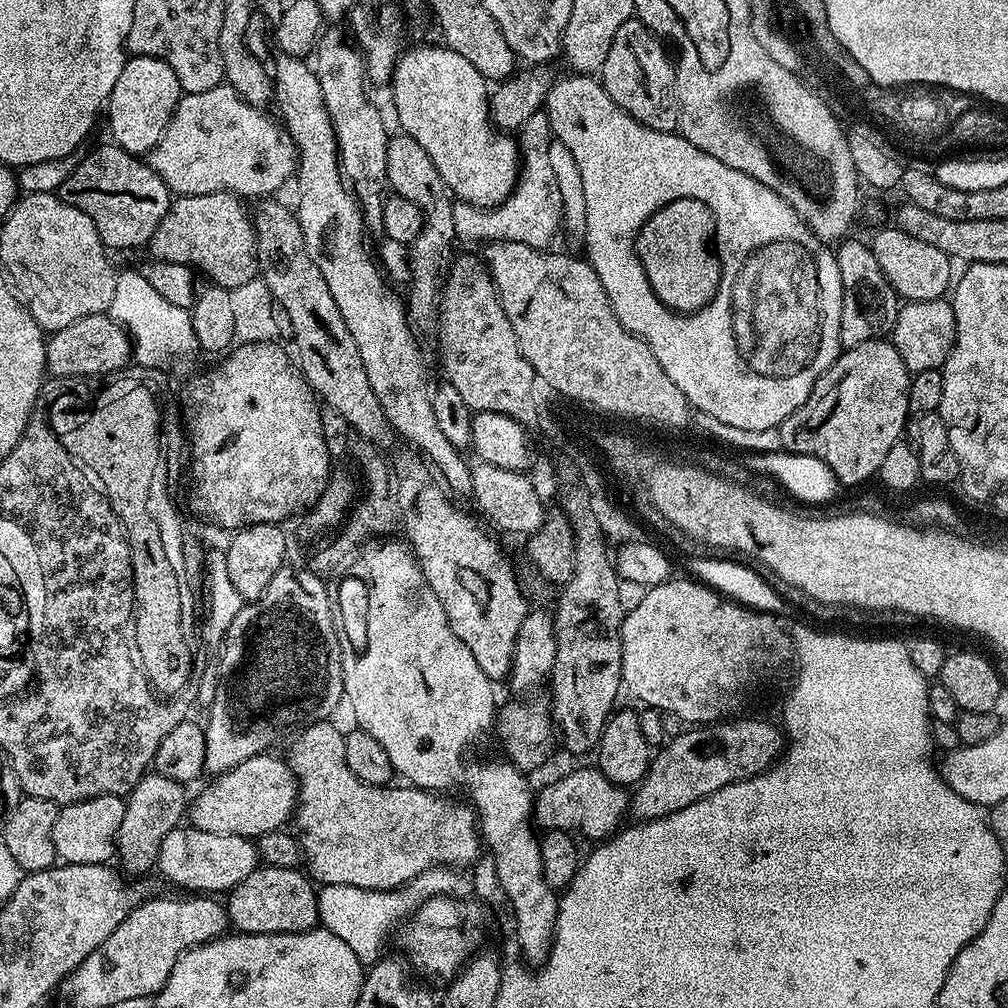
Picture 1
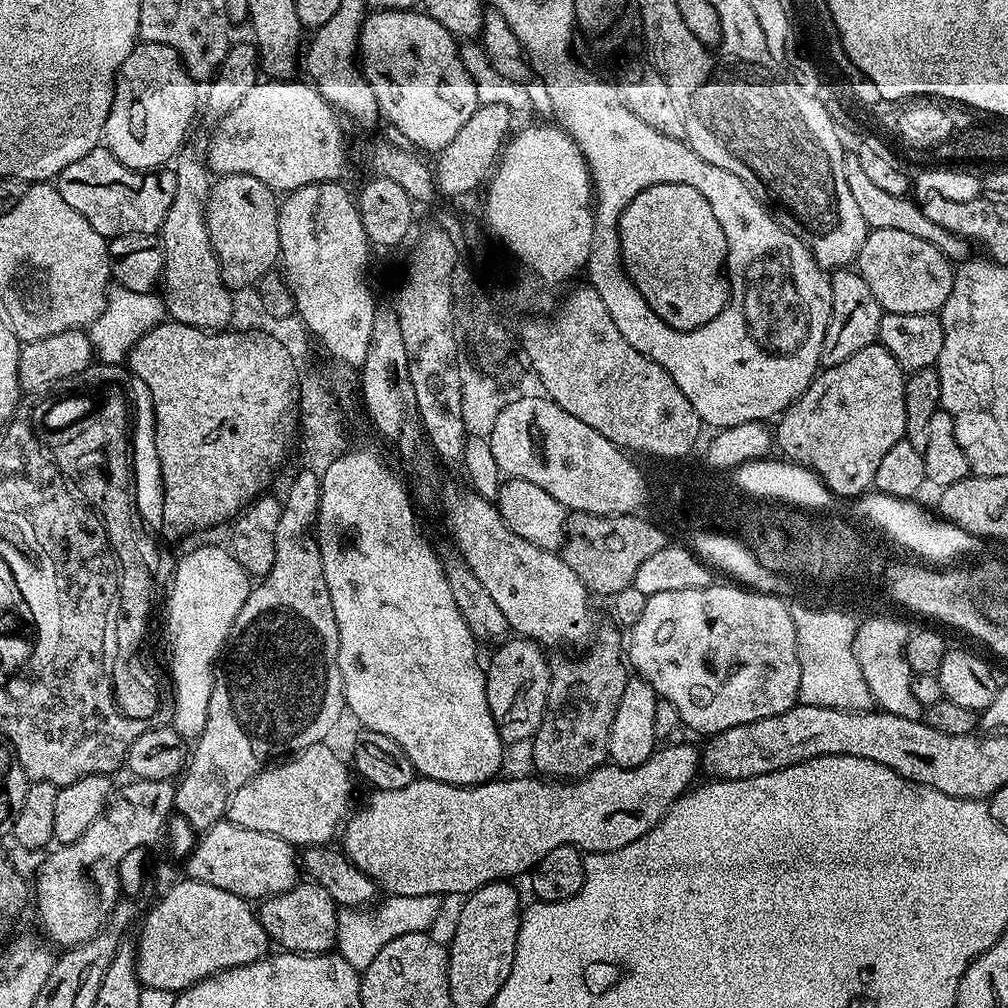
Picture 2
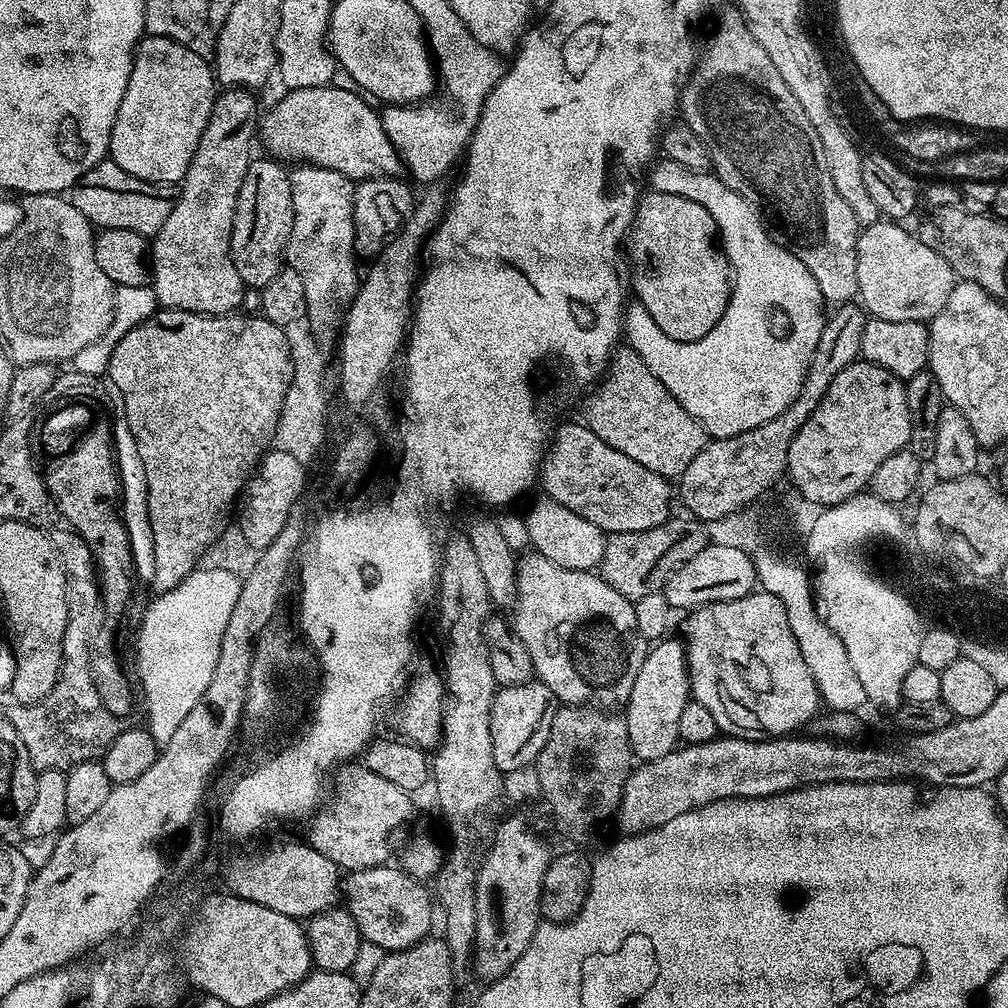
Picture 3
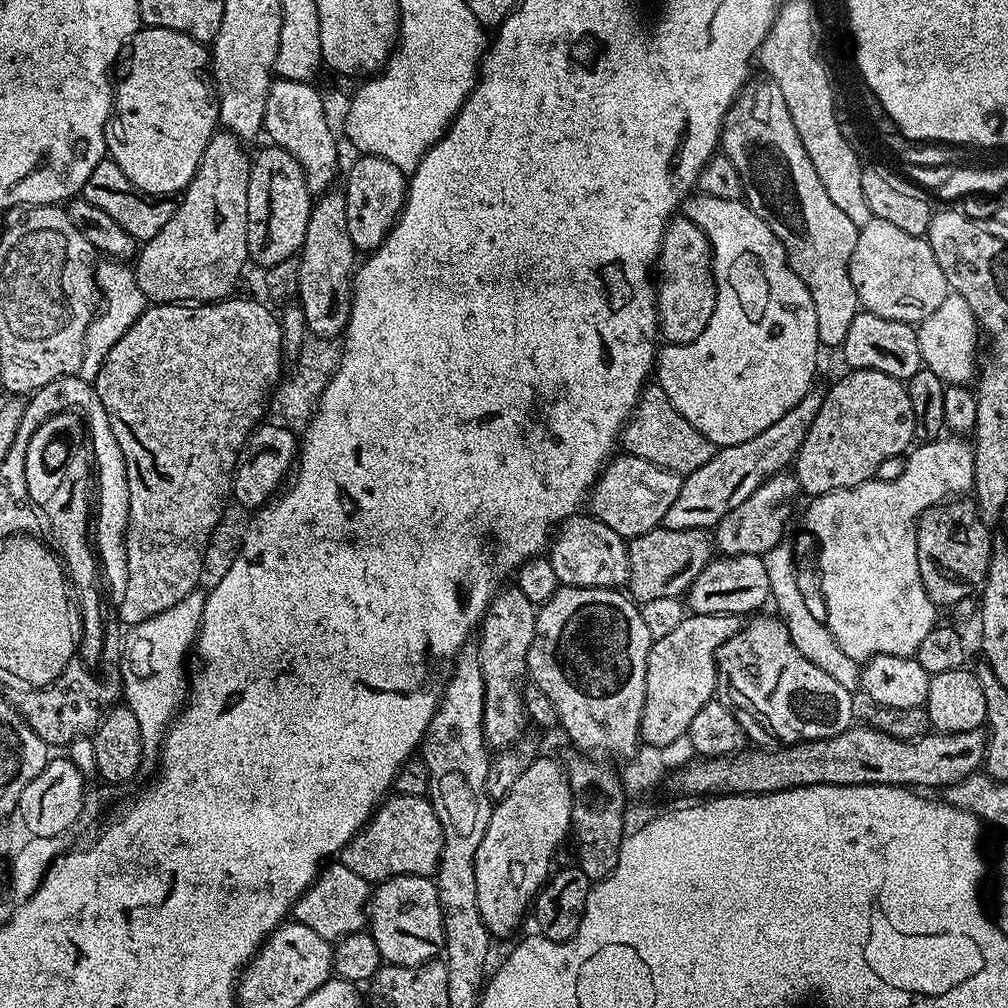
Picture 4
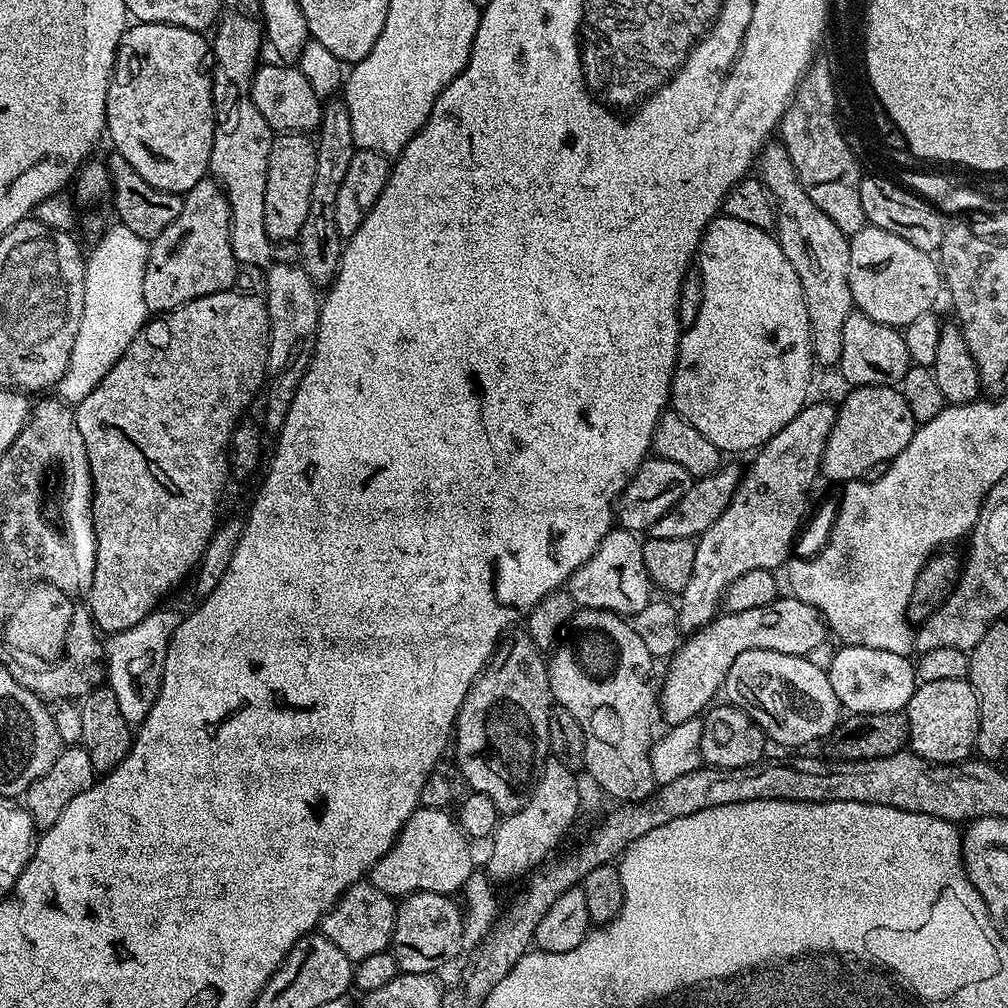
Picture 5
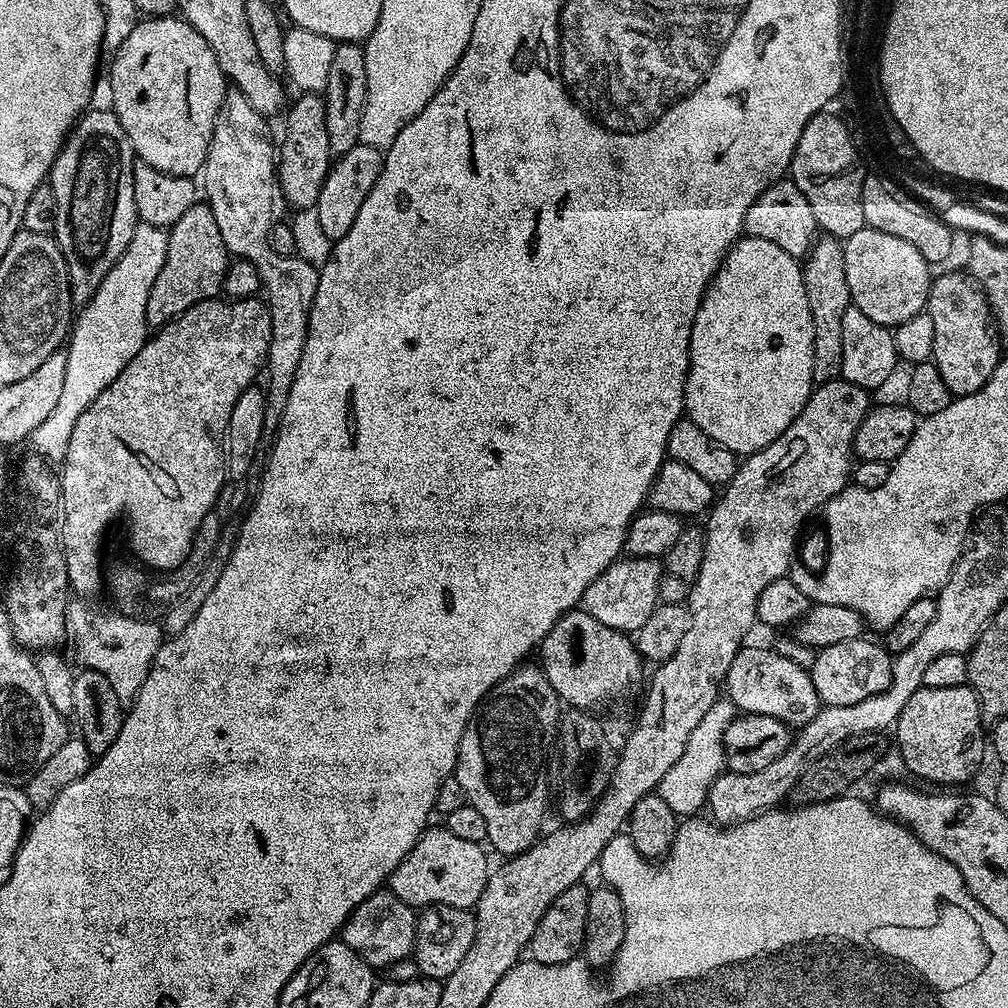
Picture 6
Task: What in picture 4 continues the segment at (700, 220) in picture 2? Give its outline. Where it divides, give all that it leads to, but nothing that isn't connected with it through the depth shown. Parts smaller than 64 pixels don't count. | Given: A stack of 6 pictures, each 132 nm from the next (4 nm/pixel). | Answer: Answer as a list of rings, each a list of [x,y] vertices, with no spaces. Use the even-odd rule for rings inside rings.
[[[683,216],[675,217],[664,232],[656,263],[657,323],[661,337],[667,343],[689,344],[709,324],[716,305],[716,280],[711,266],[712,248],[704,229]]]

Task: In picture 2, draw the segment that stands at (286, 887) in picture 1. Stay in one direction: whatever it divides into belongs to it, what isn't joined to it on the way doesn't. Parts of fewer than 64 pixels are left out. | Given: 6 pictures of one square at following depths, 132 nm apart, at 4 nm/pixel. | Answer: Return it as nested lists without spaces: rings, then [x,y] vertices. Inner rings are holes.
[[[309,880],[298,882],[294,888],[280,895],[265,897],[258,906],[258,915],[269,939],[275,943],[277,941],[283,951],[298,952],[304,955],[325,955],[335,947],[338,912],[338,906],[330,898],[330,894],[326,893],[326,888]]]

